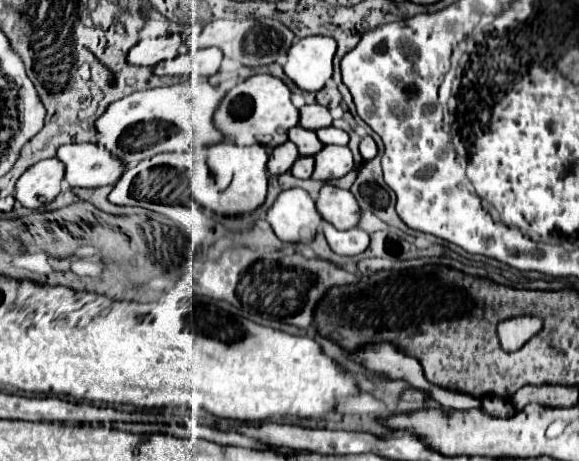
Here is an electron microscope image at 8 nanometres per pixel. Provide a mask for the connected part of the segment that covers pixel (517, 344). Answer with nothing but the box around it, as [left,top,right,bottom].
[499,316,543,350]

